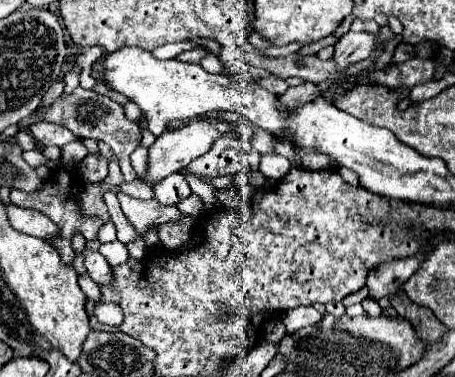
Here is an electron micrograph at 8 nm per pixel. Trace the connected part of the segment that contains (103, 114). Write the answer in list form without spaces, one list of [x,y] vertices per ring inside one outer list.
[[[78,87],[78,93],[70,93],[66,97],[58,97],[50,107],[38,107],[38,111],[34,111],[34,115],[22,119],[18,125],[28,129],[32,123],[36,121],[50,121],[50,123],[58,123],[66,129],[70,129],[72,133],[76,133],[76,137],[92,137],[92,139],[102,139],[104,143],[108,143],[112,147],[112,151],[118,155],[120,169],[124,175],[124,181],[134,181],[136,173],[130,165],[130,153],[140,145],[142,133],[138,123],[128,121],[124,117],[124,109],[120,103],[90,91],[90,89],[82,89]]]

